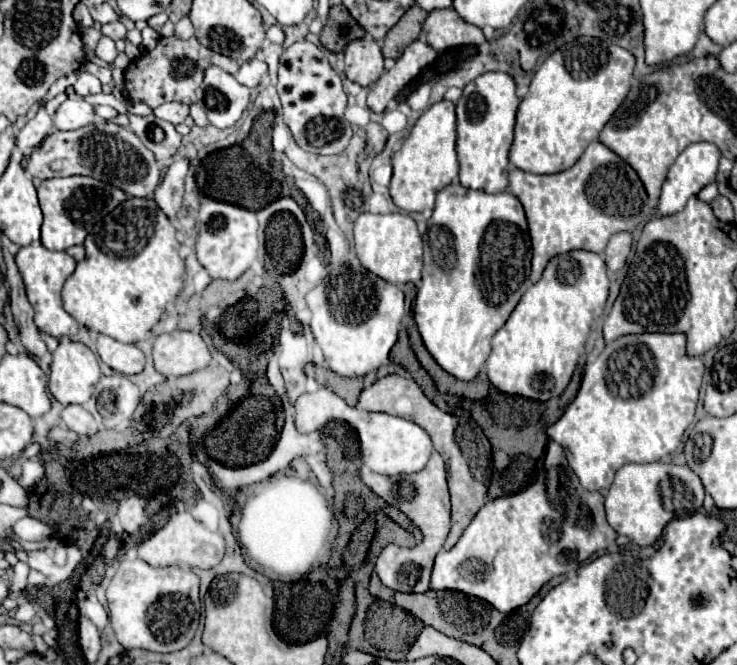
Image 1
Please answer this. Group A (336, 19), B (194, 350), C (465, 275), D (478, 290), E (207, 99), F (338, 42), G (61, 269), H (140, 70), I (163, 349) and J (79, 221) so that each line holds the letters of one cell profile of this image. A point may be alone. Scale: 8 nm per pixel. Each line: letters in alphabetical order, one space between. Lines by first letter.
A F
B I
C D
E
G
H
J

